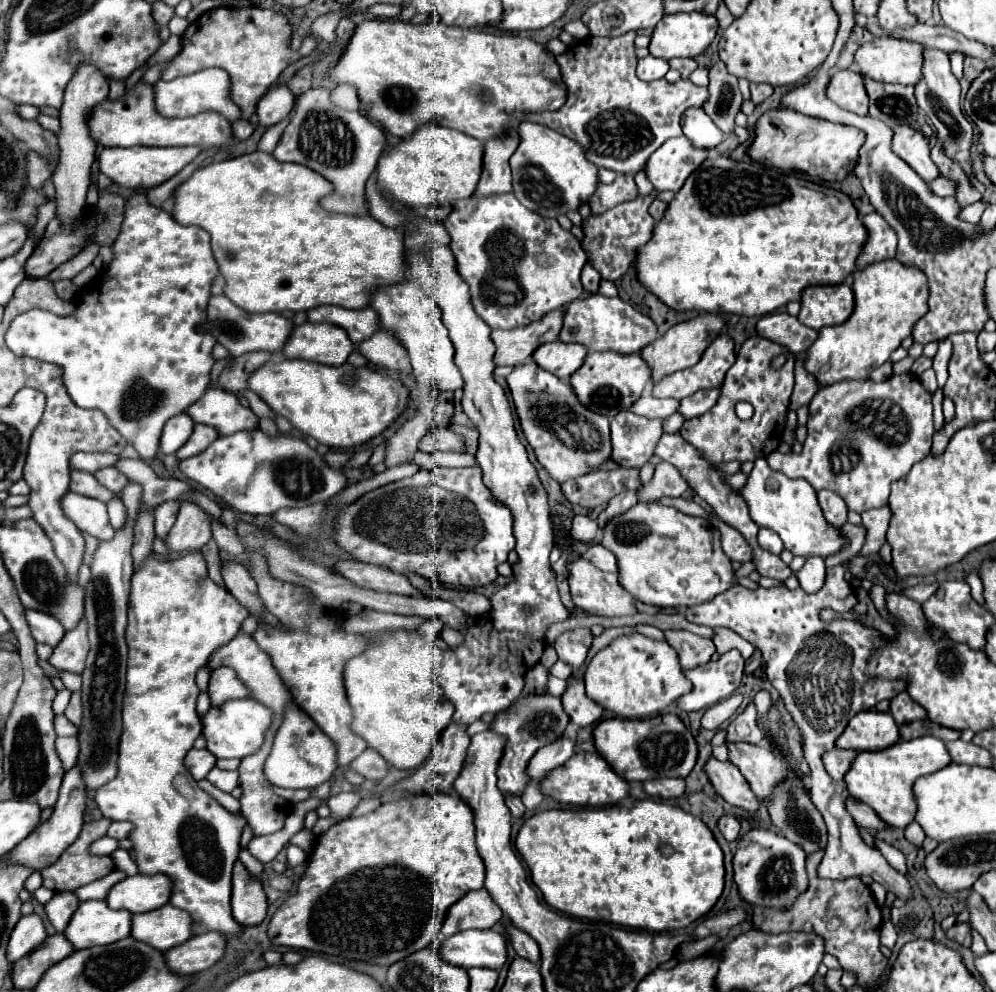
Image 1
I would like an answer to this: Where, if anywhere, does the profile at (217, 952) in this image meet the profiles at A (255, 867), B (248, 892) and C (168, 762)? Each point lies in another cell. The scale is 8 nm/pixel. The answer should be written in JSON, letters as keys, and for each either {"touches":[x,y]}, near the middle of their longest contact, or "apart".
{"A":"apart","B":"apart","C":{"touches":[212,931]}}

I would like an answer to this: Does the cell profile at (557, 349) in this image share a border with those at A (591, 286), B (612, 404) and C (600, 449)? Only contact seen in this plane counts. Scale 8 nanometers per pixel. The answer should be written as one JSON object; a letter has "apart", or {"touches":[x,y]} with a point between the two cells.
{"A":"apart","B":{"touches":[581,366]},"C":{"touches":[549,371]}}

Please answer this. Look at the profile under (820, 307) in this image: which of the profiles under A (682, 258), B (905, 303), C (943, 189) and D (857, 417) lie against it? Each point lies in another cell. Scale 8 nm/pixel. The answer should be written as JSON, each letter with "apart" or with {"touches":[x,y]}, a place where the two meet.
{"A":{"touches":[821,284]},"B":{"touches":[851,312]},"C":"apart","D":"apart"}

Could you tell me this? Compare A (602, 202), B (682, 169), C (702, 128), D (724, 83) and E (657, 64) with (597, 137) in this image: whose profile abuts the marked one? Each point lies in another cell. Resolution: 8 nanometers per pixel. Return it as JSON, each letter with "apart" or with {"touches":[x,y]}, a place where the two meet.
{"A":{"touches":[625,173]},"B":{"touches":[659,148]},"C":{"touches":[682,116]},"D":{"touches":[707,96]},"E":{"touches":[644,79]}}

